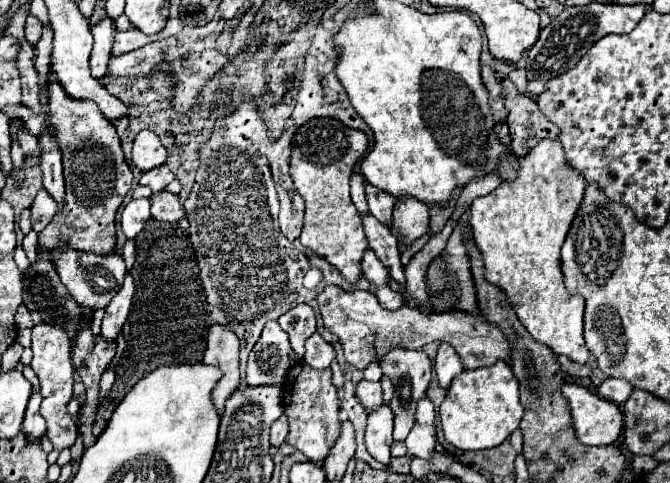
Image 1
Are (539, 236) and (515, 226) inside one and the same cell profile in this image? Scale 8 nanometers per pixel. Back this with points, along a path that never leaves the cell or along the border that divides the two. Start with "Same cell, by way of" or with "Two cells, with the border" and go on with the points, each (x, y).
Same cell, by way of (523, 242)

